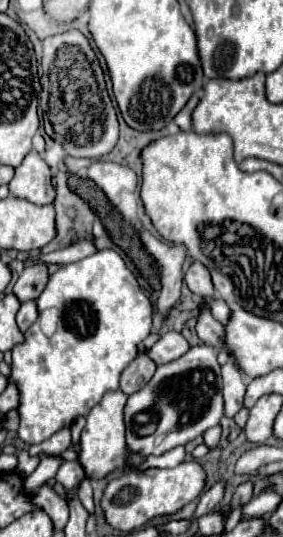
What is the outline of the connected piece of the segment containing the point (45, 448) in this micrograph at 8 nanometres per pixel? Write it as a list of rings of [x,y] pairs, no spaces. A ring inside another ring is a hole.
[[[66,427],[66,429],[58,431],[56,435],[52,435],[50,439],[32,445],[28,451],[30,451],[30,455],[44,453],[46,457],[52,457],[52,455],[62,455],[70,445],[72,445],[72,437],[70,437],[70,429]]]

